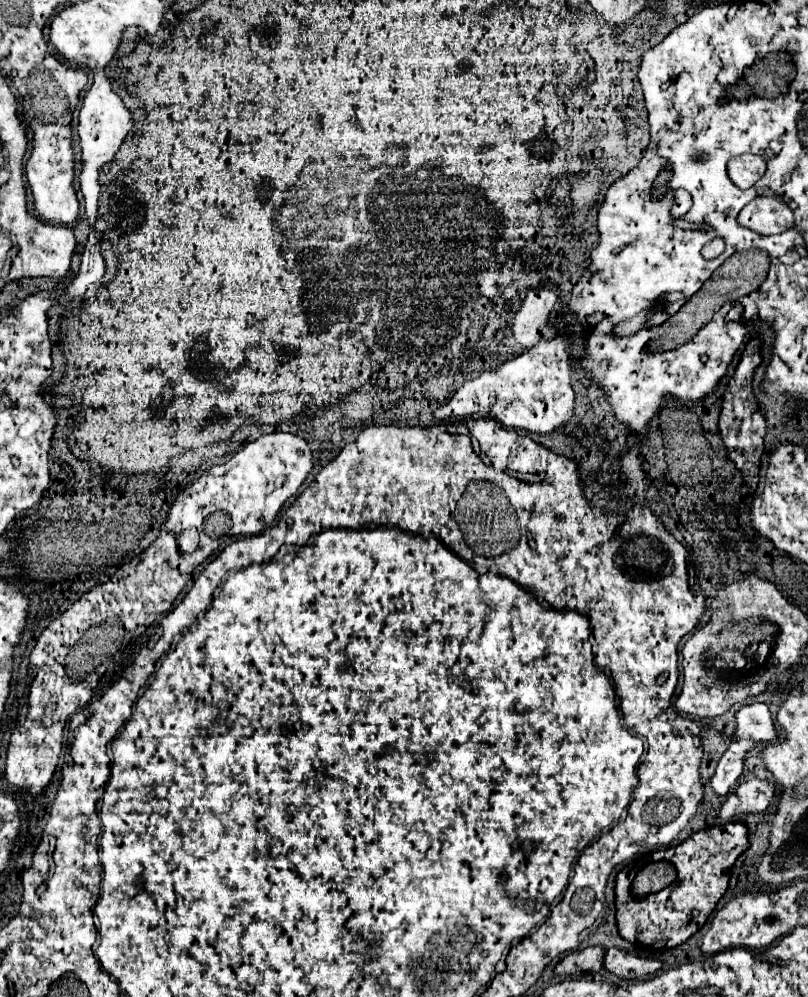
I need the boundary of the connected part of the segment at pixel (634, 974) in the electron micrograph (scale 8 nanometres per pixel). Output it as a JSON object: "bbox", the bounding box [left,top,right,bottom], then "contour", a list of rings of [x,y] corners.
{"bbox":[604,948,662,980],"contour":[[[608,948],[606,956],[604,956],[604,968],[622,980],[636,980],[642,976],[650,976],[650,974],[658,972],[660,966],[662,964],[658,960],[638,958],[634,954],[622,952],[618,948]]]}

